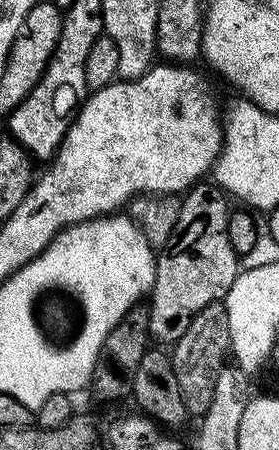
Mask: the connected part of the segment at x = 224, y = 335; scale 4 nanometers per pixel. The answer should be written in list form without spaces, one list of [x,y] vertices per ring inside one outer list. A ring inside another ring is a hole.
[[[222,302],[210,304],[200,310],[193,318],[189,330],[181,334],[181,338],[173,346],[170,353],[173,374],[177,374],[177,386],[181,386],[181,394],[187,403],[187,411],[191,414],[202,413],[211,404],[211,395],[215,389],[215,379],[225,367],[223,355],[232,347],[231,331],[227,321],[227,311]]]

